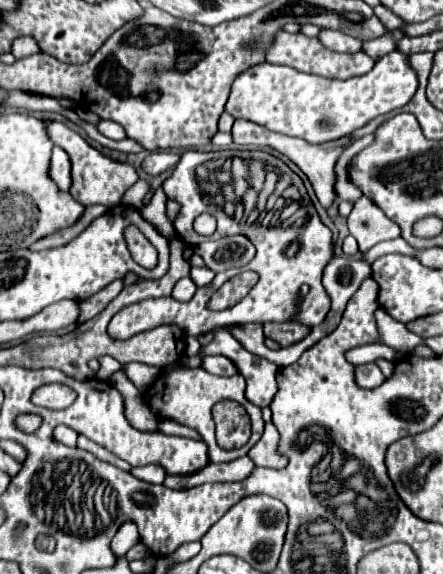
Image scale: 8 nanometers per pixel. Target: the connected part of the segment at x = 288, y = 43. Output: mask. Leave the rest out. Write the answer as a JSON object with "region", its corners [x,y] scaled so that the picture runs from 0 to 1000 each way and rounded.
{"region":[[[630,54],[612,85],[603,89],[607,110],[630,110],[630,113],[657,113],[675,124],[693,127],[716,127],[729,134],[756,134],[756,138],[788,138],[806,127],[828,127],[837,120],[837,99],[819,89],[806,92],[761,92],[743,89],[716,64],[693,64],[693,61],[661,61],[648,54]]]}

